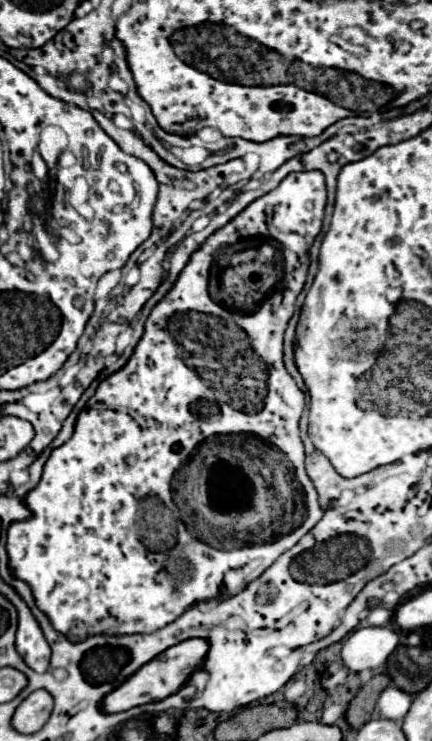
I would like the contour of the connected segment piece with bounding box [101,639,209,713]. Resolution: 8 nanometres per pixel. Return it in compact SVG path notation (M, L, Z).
M187 639L179 645L169 647L161 655L157 655L155 659L145 663L145 667L139 667L125 683L121 683L121 687L117 687L109 695L105 695L105 699L101 701L101 711L103 713L121 713L131 707L161 701L165 697L173 695L175 691L179 691L185 685L189 675L203 663L207 649L209 649L209 645L205 639Z

